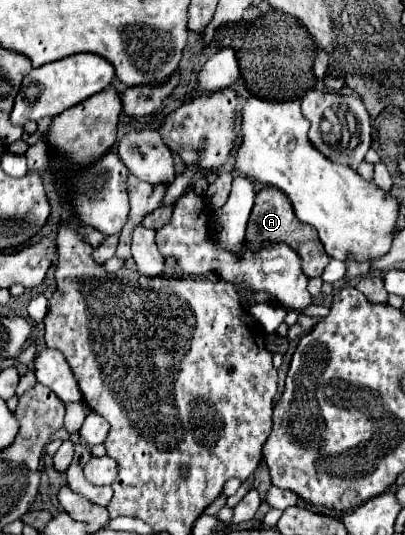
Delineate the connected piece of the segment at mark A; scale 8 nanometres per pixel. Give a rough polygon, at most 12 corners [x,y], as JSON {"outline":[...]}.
{"outline":[[273,185],[257,193],[245,239],[253,251],[285,243],[307,277],[331,261],[315,229]]}

